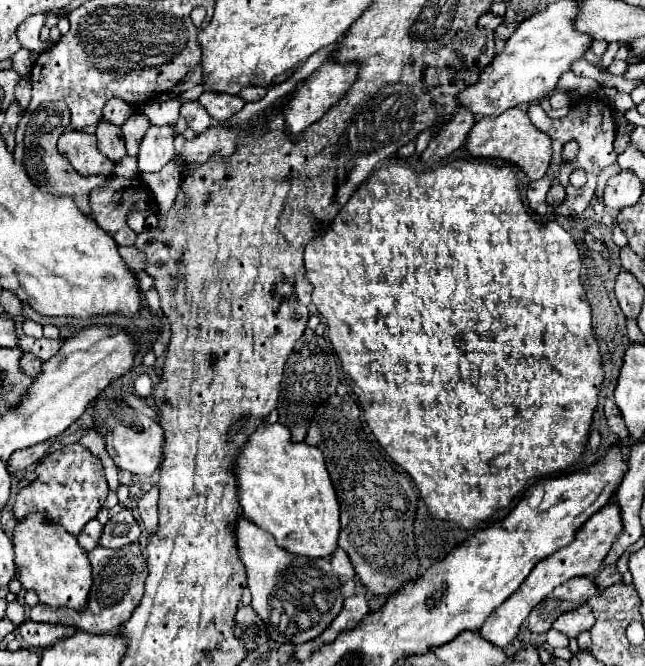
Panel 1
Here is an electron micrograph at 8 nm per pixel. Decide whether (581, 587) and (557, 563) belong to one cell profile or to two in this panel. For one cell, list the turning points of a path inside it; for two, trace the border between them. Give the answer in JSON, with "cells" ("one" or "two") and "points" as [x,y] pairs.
{"cells":"two","points":[[525,626],[531,609],[534,609],[544,600],[556,586],[577,577],[592,578]]}

